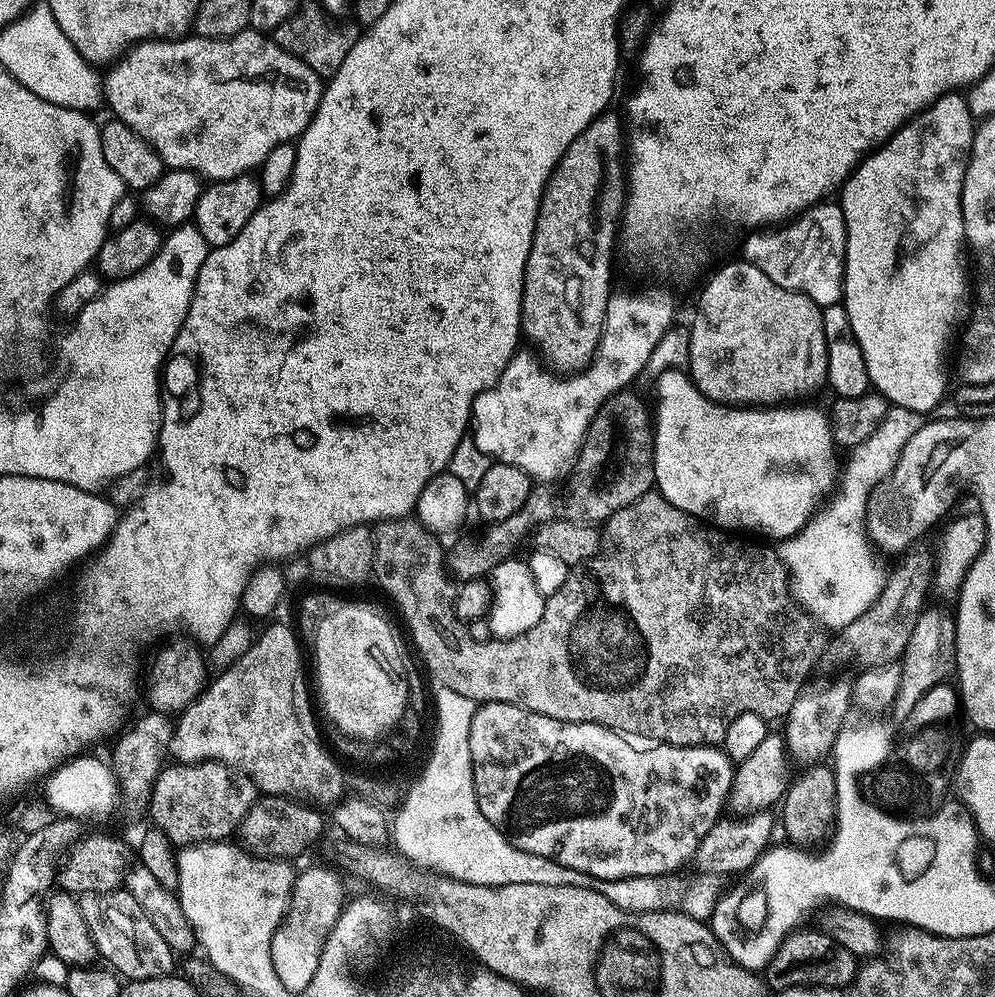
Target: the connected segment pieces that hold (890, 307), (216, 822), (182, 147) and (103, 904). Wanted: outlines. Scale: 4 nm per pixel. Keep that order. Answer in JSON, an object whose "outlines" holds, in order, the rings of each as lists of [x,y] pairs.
{"outlines":[[[[949,94],[938,98],[924,109],[919,116],[913,116],[907,124],[904,125],[900,131],[895,132],[889,139],[887,144],[881,144],[879,148],[875,149],[871,154],[864,157],[856,166],[855,172],[844,181],[842,185],[842,193],[844,197],[838,200],[840,208],[844,212],[846,218],[846,234],[848,241],[846,242],[846,258],[844,259],[844,299],[842,301],[846,314],[850,318],[850,326],[854,330],[854,338],[858,338],[858,346],[862,346],[862,358],[866,358],[866,370],[868,371],[868,383],[875,391],[879,392],[889,405],[905,408],[906,410],[914,410],[921,414],[927,413],[926,410],[932,410],[939,406],[940,399],[944,396],[944,351],[948,348],[948,343],[957,335],[958,329],[965,323],[966,317],[970,311],[970,280],[964,277],[964,260],[966,264],[966,241],[964,238],[964,219],[962,218],[962,186],[966,178],[966,170],[968,169],[968,162],[972,154],[972,138],[976,135],[977,125],[974,123],[972,111],[968,109],[967,99],[960,94]]],[[[207,760],[201,764],[177,764],[175,762],[161,767],[158,778],[152,787],[152,798],[148,801],[147,815],[152,815],[152,821],[175,846],[189,844],[211,844],[229,839],[231,832],[239,827],[244,815],[249,812],[258,799],[256,783],[249,776],[220,764],[216,760]]],[[[245,30],[233,36],[222,36],[216,39],[189,34],[178,40],[146,40],[142,44],[129,48],[126,54],[107,69],[107,72],[108,74],[106,73],[103,77],[104,99],[107,107],[112,107],[111,115],[115,119],[124,121],[126,126],[130,126],[130,130],[137,132],[152,147],[159,163],[165,169],[194,172],[208,182],[232,180],[236,176],[251,173],[261,167],[272,148],[299,138],[312,120],[313,114],[316,113],[322,91],[322,77],[317,72],[310,70],[310,66],[306,66],[306,62],[302,62],[297,56],[287,52],[284,47],[276,43],[275,39],[255,30]]],[[[127,890],[110,893],[86,892],[79,897],[78,903],[82,910],[82,918],[86,918],[86,926],[96,943],[97,953],[108,959],[107,967],[109,969],[115,970],[125,981],[173,975],[174,953],[172,948],[166,942],[166,938],[162,938],[162,934],[158,934],[158,930],[154,930],[154,922],[150,922],[150,918],[146,918],[146,910],[142,910],[142,906],[138,906],[138,902]]]]}

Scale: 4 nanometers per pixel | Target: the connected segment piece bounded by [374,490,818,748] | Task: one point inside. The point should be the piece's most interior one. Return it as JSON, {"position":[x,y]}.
{"position":[664,642]}

